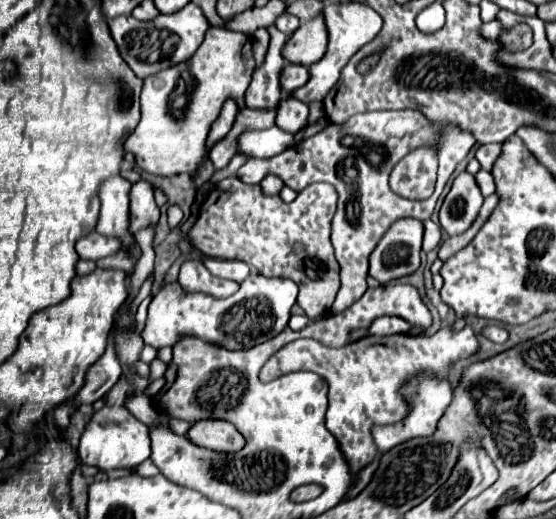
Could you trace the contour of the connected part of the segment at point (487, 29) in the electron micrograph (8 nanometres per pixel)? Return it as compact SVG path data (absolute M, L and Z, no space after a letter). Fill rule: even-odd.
M490 21L490 23L484 23L482 25L482 29L480 29L480 33L482 33L482 37L486 37L486 39L496 39L500 33L502 33L502 25L500 25L500 21Z

